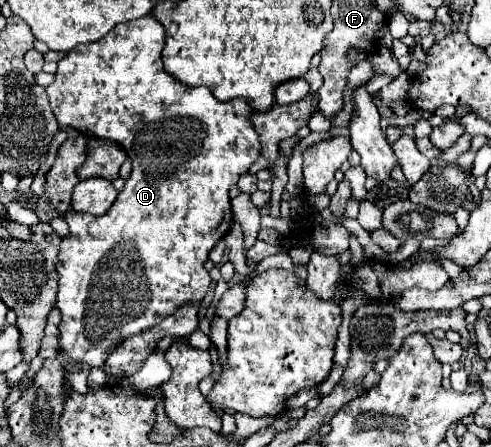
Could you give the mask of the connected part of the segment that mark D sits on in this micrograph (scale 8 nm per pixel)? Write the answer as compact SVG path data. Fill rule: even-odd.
M144 16L144 18L136 18L130 20L126 24L116 26L110 34L106 34L104 38L100 38L98 42L92 44L82 44L76 46L74 50L70 50L60 62L58 62L58 70L56 70L56 80L46 88L48 96L50 96L50 106L54 110L54 116L58 118L58 124L62 128L70 126L76 128L78 132L86 134L86 136L96 136L96 138L114 138L128 154L128 158L134 162L134 170L132 176L126 180L124 190L118 194L116 202L112 204L112 208L104 214L104 216L88 216L82 212L66 212L64 218L68 222L70 234L66 238L62 238L60 244L60 252L58 252L58 262L56 262L56 272L58 272L58 294L56 294L56 308L62 314L60 320L60 352L68 358L70 364L76 364L78 368L100 368L106 358L112 354L112 350L116 348L118 342L122 342L124 338L138 334L146 328L156 326L158 322L162 322L166 316L174 314L174 310L178 310L184 304L200 304L208 286L210 286L210 274L204 268L204 262L208 260L210 250L214 248L214 244L226 236L226 232L230 230L230 222L232 218L232 208L230 208L230 196L228 196L228 188L232 184L238 182L238 178L242 174L248 172L250 164L256 162L256 158L260 156L260 142L258 142L258 134L254 130L254 126L250 124L250 106L246 100L238 98L238 100L230 100L230 102L218 102L210 90L206 86L202 88L186 88L184 84L180 84L178 80L174 80L162 66L162 46L164 46L164 28L152 18L152 16Z

